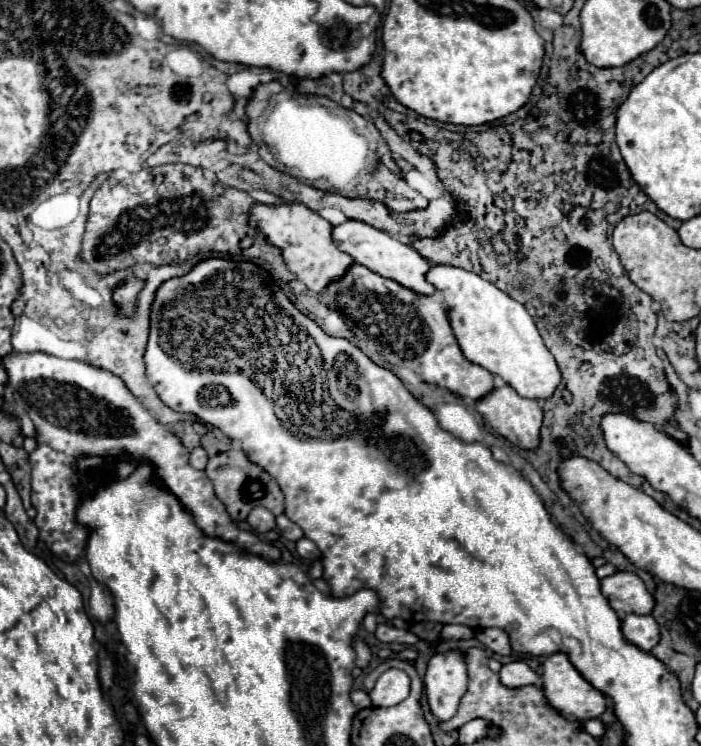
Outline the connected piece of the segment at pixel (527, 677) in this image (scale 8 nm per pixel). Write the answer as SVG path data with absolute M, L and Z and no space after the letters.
M512 661L502 665L500 669L500 681L506 687L524 687L524 685L534 685L538 683L538 675L522 661Z

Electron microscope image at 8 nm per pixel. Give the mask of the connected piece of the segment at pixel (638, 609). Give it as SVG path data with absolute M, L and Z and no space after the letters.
M618 571L610 577L600 579L602 595L608 599L610 607L618 613L638 613L646 615L652 611L652 595L646 591L642 579L636 573Z

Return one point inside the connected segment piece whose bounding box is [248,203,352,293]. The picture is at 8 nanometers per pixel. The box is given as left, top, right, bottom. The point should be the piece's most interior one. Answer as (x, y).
(301, 234)

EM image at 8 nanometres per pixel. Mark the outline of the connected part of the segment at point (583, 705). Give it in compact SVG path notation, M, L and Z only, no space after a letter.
M554 653L544 661L544 673L542 673L542 691L544 697L548 701L550 707L554 707L556 711L570 715L574 719L580 721L588 721L588 719L596 719L606 711L606 695L598 689L594 689L578 671L576 667L570 663L566 653Z

